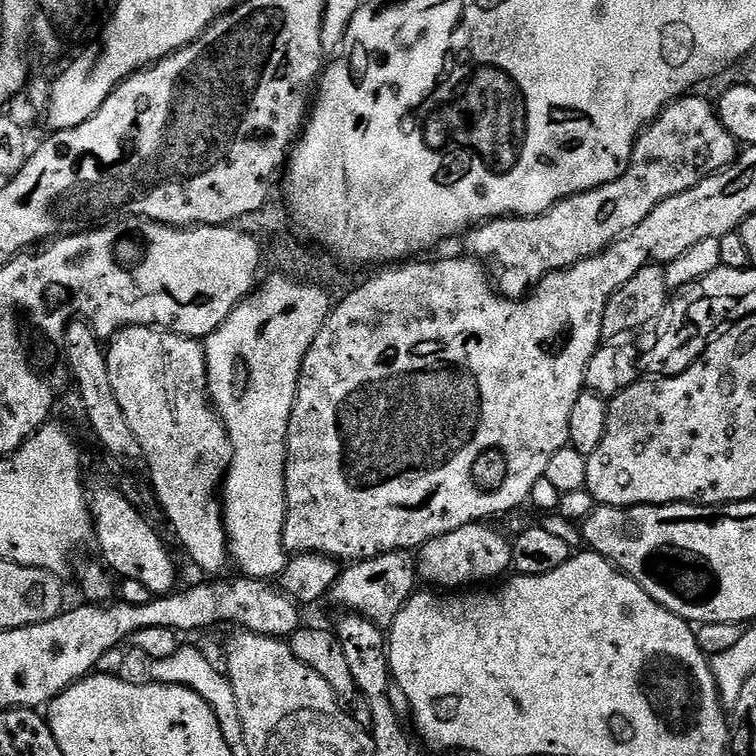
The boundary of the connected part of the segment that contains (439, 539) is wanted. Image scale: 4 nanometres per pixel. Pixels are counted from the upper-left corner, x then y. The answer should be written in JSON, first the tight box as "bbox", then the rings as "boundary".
{"bbox":[418,522,512,590],"boundary":[[[488,522],[467,524],[461,528],[455,528],[453,532],[444,532],[440,536],[435,536],[430,542],[423,544],[418,549],[419,579],[429,580],[432,583],[429,585],[440,590],[464,590],[469,586],[487,585],[484,584],[487,580],[499,581],[505,575],[503,572],[512,568],[512,540],[504,537],[498,529],[491,528],[490,525],[491,523]]]}

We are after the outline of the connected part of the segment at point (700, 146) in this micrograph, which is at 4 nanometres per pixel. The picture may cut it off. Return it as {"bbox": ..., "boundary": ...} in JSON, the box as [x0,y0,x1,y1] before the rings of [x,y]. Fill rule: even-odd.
{"bbox":[468,94,738,300],"boundary":[[[685,94],[679,100],[673,100],[647,128],[640,134],[634,150],[632,163],[629,164],[623,176],[612,184],[583,192],[577,196],[566,198],[561,204],[556,204],[541,216],[510,216],[498,220],[487,221],[469,231],[468,248],[473,257],[481,261],[492,260],[491,267],[500,271],[498,288],[510,300],[527,297],[552,272],[563,272],[584,260],[587,256],[597,256],[599,252],[607,250],[611,244],[623,240],[634,226],[646,219],[666,198],[682,194],[707,176],[722,172],[736,161],[738,155],[738,141],[722,126],[717,109],[708,100],[703,100],[697,94]]]}

